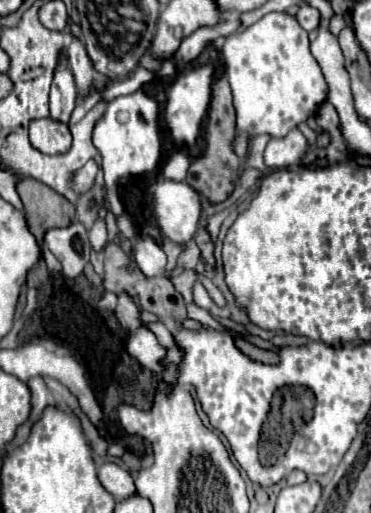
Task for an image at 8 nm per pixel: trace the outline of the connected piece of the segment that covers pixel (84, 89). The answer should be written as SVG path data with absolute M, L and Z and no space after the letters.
M73 37L71 45L67 47L67 57L69 57L71 71L75 75L75 81L77 81L79 99L85 99L91 93L91 85L93 85L93 65L85 51L85 45L77 37Z

